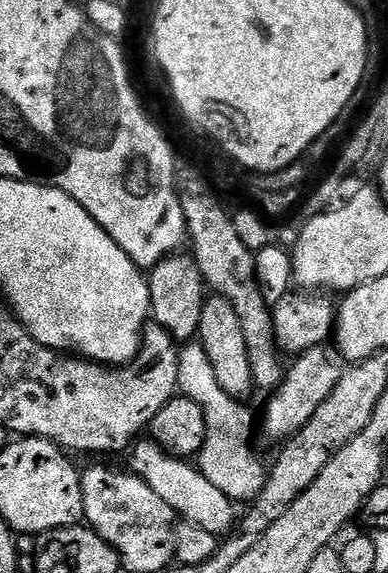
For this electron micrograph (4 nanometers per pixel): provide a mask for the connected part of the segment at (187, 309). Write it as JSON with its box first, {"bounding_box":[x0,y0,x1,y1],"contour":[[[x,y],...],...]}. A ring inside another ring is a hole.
{"bounding_box":[148,251,207,343],"contour":[[[178,251],[164,257],[153,269],[148,270],[149,311],[152,320],[163,327],[178,343],[189,343],[197,337],[199,319],[203,319],[203,307],[207,286],[201,280],[201,272],[192,256]]]}

